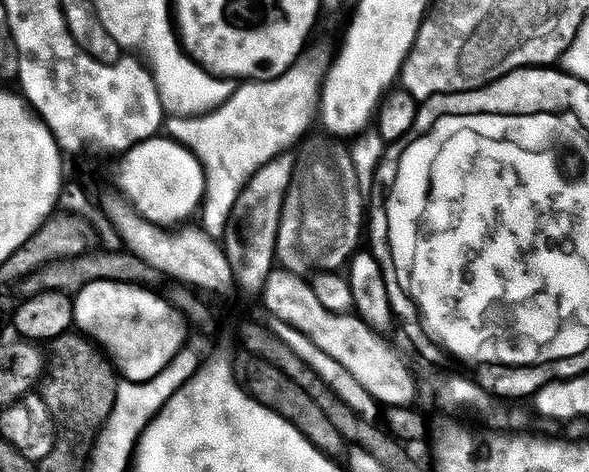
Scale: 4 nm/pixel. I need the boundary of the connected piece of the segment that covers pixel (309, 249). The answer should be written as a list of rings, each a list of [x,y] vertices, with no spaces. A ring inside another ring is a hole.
[[[312,135],[311,146],[296,163],[293,180],[283,204],[280,228],[278,230],[276,261],[284,271],[302,272],[310,262],[317,262],[324,271],[338,271],[347,260],[352,259],[360,249],[363,214],[365,212],[364,191],[358,185],[358,178],[352,158],[352,151],[338,139]]]

